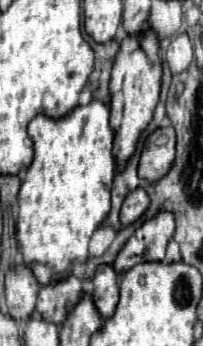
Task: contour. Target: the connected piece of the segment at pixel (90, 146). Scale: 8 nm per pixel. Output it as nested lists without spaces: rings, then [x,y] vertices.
[[[90,101],[84,107],[76,107],[62,119],[54,121],[38,115],[28,125],[28,135],[34,145],[34,161],[28,167],[26,179],[18,193],[16,243],[22,251],[24,265],[34,273],[40,285],[50,285],[66,279],[76,263],[88,261],[88,241],[110,213],[110,189],[116,169],[112,159],[114,131],[108,119],[110,109],[102,101]]]

